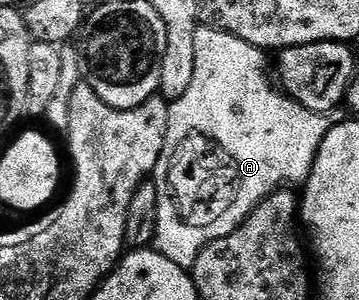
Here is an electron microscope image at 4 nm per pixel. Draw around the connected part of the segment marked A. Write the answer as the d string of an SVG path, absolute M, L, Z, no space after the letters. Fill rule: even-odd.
M199 26L196 30L196 70L192 74L192 82L188 85L184 98L170 104L164 150L152 173L152 182L158 195L154 244L157 251L162 252L164 258L176 262L176 266L187 270L193 269L194 259L198 257L200 250L216 242L216 238L232 234L232 230L236 230L245 222L248 214L252 214L254 207L263 198L271 196L283 186L305 185L316 162L316 154L324 138L330 133L332 120L329 115L308 110L276 87L271 73L270 76L266 73L266 56L267 53L263 49L252 46L236 38L231 32L222 31L221 28ZM182 158L186 158L192 164L216 164L214 176L190 176L192 180L198 180L200 186L206 184L206 198L224 198L224 196L234 198L234 206L230 208L230 212L224 214L214 226L206 230L182 226L176 220L174 208L170 204L170 200L176 200L176 194L172 198L166 198L166 186L164 186L166 168L168 164L178 164Z

